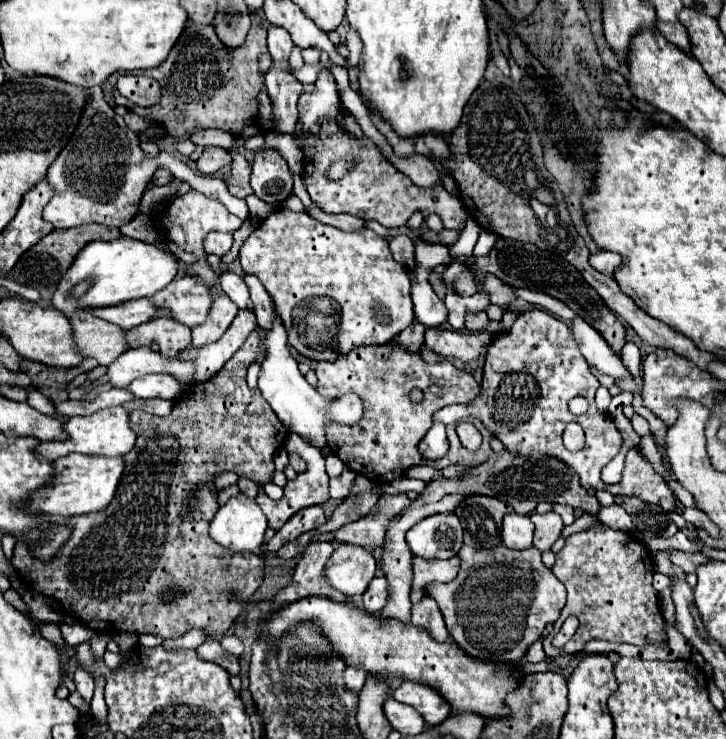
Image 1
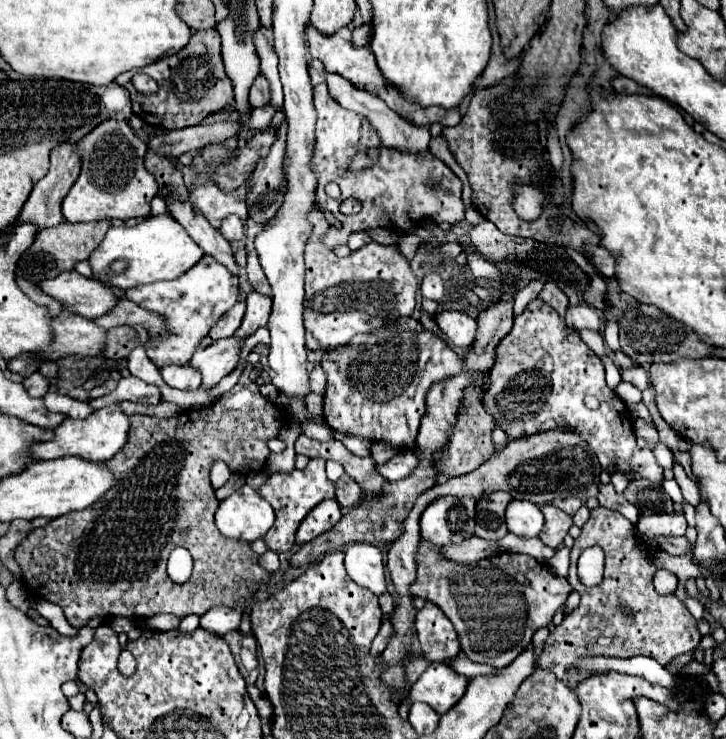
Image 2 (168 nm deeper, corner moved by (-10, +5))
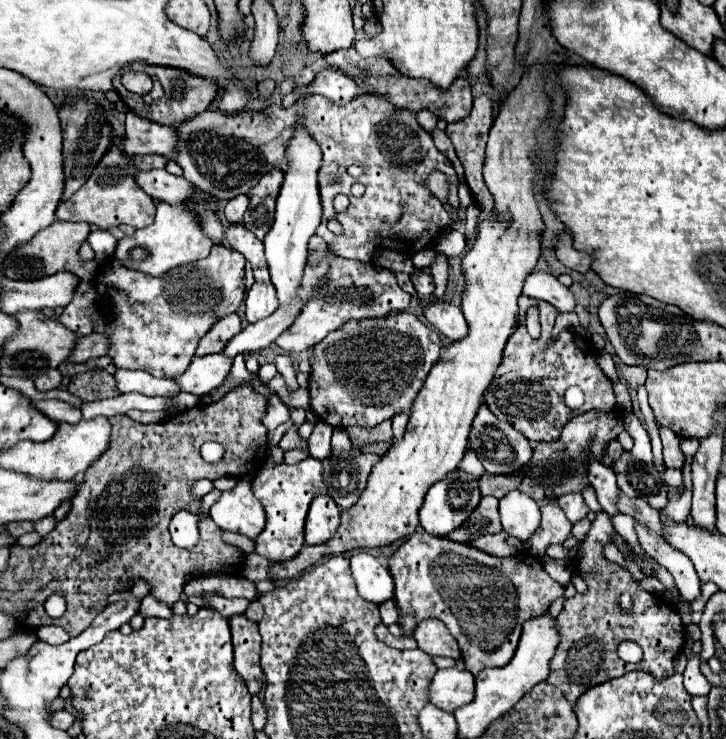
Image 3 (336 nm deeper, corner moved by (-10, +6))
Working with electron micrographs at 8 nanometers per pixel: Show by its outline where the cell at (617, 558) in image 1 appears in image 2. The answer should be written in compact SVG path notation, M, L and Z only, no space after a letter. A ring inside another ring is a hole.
M605 507L593 509L589 521L581 529L581 537L571 549L569 583L581 595L581 603L573 611L567 611L561 625L557 625L547 637L537 667L555 673L555 677L559 677L569 689L575 689L583 679L593 675L593 671L573 669L575 661L583 657L631 659L645 655L653 657L659 665L667 665L673 657L691 653L701 641L697 621L675 595L659 595L655 591L655 571L657 567L641 553L637 541L633 539L631 521ZM593 545L599 545L605 551L605 579L597 587L585 587L577 583L577 559ZM619 599L627 601L633 615L627 617L621 613Z

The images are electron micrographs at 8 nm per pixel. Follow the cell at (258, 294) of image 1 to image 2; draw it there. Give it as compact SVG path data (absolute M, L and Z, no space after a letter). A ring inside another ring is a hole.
M255 249L247 253L247 267L245 267L245 273L247 273L249 283L251 283L251 287L253 287L255 291L259 291L259 293L263 293L263 295L271 295L269 281L267 281L265 273L263 273L263 269L261 269L261 265L259 265L259 257L257 257Z

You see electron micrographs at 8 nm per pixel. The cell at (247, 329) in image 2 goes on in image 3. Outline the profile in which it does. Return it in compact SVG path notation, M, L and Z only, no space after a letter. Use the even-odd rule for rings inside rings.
M255 282L251 286L251 290L247 292L245 306L247 306L247 310L245 310L247 322L257 322L257 320L263 320L263 318L271 316L279 308L275 286L271 282L269 284Z

